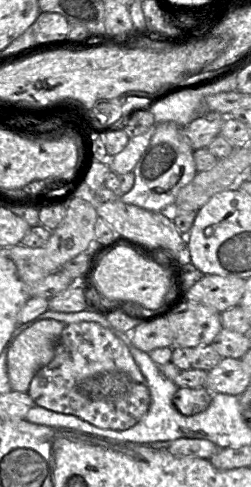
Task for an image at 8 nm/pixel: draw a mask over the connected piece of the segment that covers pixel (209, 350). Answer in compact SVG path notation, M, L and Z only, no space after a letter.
M173 347L171 363L183 370L200 369L206 372L216 367L222 356L212 347Z

